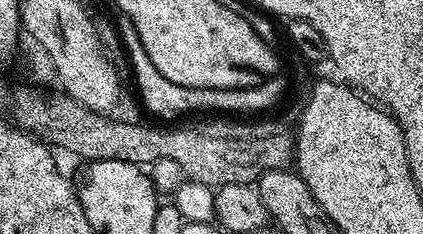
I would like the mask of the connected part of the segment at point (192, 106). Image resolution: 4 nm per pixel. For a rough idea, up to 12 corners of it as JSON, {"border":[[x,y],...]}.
{"border":[[133,22],[117,24],[139,100],[159,122],[239,108],[239,88],[192,90],[149,62]]}

